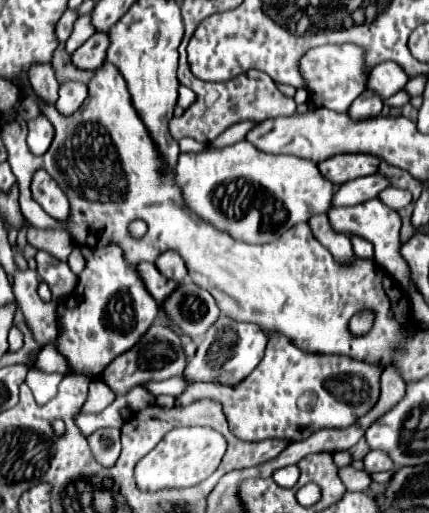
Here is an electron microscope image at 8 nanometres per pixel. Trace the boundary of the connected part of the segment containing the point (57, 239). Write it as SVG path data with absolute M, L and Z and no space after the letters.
M29 227L27 229L27 241L37 249L43 249L43 251L55 255L61 261L67 261L67 255L75 247L75 243L71 241L71 237L65 231L55 231L55 229L43 231L43 229Z

